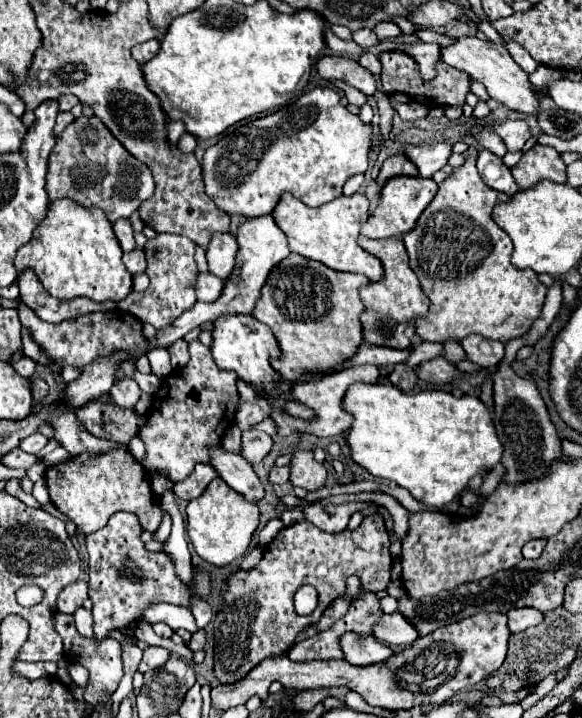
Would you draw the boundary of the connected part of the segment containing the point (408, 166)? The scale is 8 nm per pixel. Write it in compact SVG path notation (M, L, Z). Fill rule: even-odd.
M395 154L395 156L389 156L389 158L383 162L383 166L381 166L381 172L379 172L379 176L377 176L379 190L381 190L381 186L383 186L387 180L391 180L391 178L395 178L395 176L419 176L419 172L417 172L417 168L413 166L413 162L407 160L405 154Z

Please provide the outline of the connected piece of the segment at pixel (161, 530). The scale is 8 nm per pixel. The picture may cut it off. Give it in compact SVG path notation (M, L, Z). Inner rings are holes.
M163 510L163 520L161 520L161 526L157 528L155 540L165 542L165 540L169 538L169 534L171 534L171 516L169 516L169 512L165 512L165 510Z

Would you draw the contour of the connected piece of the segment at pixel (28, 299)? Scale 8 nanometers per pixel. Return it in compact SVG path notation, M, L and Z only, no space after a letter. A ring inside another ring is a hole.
M25 270L25 274L19 274L17 284L23 304L35 310L35 314L45 322L61 322L89 312L109 312L117 308L115 302L89 302L89 298L73 298L73 302L61 302L47 294L33 270Z

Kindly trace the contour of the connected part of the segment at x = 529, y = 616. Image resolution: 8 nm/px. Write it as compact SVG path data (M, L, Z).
M513 608L507 612L509 616L509 630L511 632L521 632L529 626L537 626L543 620L543 614L533 608Z

